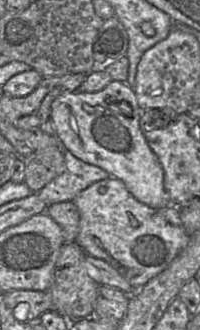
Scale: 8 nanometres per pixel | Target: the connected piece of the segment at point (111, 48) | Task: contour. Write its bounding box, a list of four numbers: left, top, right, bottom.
[93,17,128,71]

